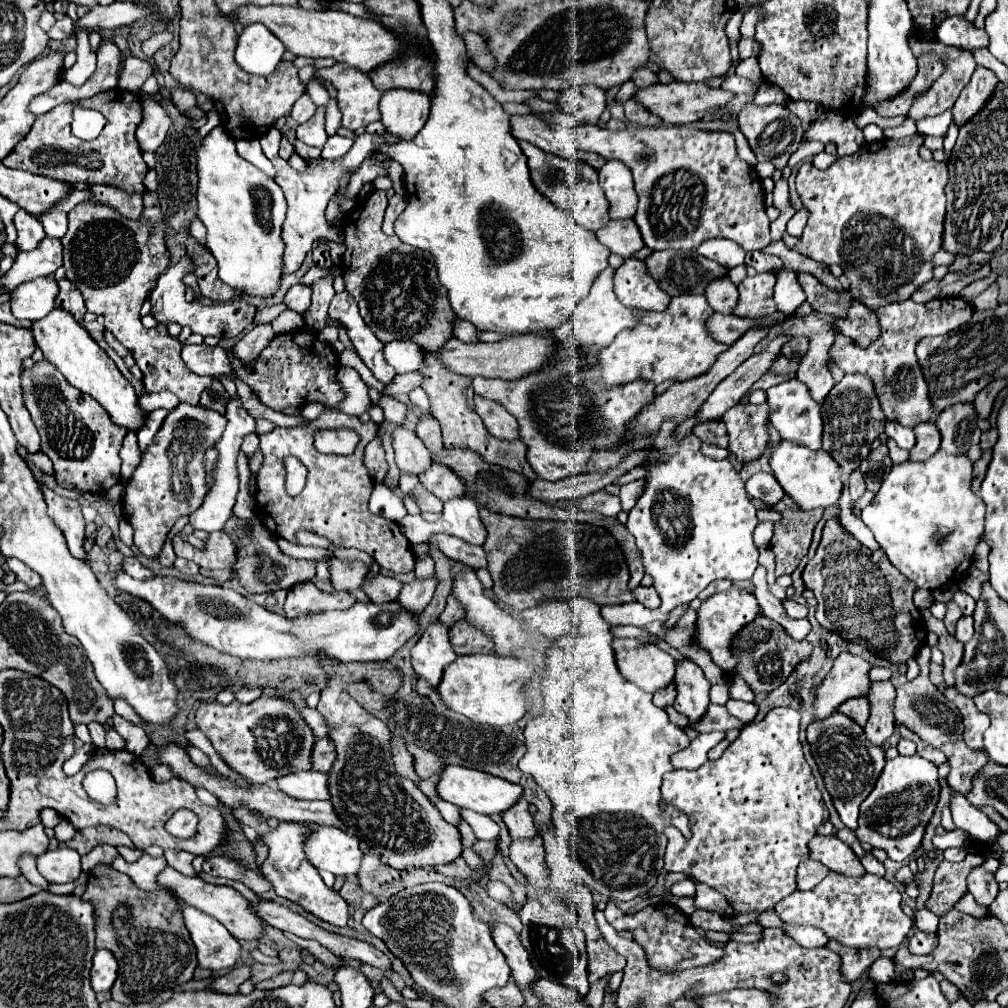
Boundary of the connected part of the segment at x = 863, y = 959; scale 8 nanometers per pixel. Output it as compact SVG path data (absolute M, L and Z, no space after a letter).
M832 940L825 947L840 955L842 959L841 974L843 974L844 978L847 978L847 982L853 982L855 978L859 978L881 955L881 951L876 947L857 950L845 948L839 942Z

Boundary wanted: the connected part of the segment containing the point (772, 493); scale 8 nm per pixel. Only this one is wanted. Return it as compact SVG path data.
M757 472L757 474L753 474L753 476L747 480L745 486L747 486L747 492L749 492L753 498L761 500L761 502L763 502L765 506L769 506L769 508L773 508L773 506L785 496L783 488L779 486L779 482L775 480L773 474Z

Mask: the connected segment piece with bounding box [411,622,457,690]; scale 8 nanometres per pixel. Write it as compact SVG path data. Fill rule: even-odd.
M433 622L413 646L411 658L415 672L425 678L433 690L437 690L443 670L457 658L457 654L451 650L447 628L441 622Z

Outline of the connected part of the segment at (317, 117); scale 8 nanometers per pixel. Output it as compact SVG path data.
M317 108L317 112L297 128L297 138L309 146L323 146L327 142L325 132L325 110Z

